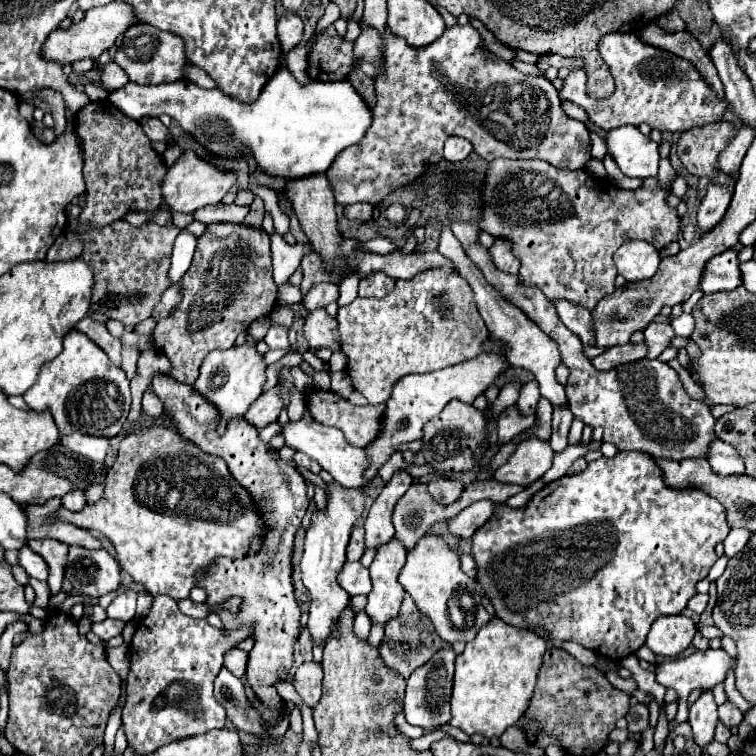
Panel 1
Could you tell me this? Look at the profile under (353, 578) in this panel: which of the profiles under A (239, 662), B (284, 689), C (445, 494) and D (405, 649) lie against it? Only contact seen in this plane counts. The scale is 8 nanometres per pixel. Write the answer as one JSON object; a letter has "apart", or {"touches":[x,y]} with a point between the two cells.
{"A":"apart","B":"apart","C":"apart","D":"apart"}

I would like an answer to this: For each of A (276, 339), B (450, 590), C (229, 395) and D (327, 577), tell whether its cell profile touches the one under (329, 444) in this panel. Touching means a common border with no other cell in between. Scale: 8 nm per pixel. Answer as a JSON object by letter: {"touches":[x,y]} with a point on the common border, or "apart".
{"A":"apart","B":"apart","C":"apart","D":{"touches":[348,487]}}

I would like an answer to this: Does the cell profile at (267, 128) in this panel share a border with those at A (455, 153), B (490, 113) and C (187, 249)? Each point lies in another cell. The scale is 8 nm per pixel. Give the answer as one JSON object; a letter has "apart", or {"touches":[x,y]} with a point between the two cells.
{"A":"apart","B":{"touches":[353,144]},"C":"apart"}

